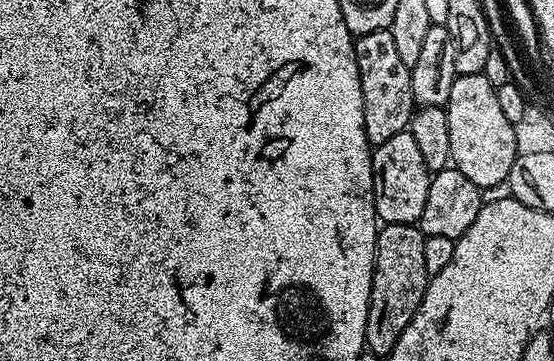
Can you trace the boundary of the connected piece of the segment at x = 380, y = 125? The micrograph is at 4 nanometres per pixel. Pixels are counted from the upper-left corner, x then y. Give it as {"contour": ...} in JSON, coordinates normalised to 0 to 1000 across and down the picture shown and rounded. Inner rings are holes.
{"contour":[[[706,78],[652,91],[641,105],[646,208],[653,230],[653,285],[657,288],[657,349],[666,404],[697,396],[697,385],[731,366],[753,299],[744,249],[744,197],[726,175],[711,122]]]}

